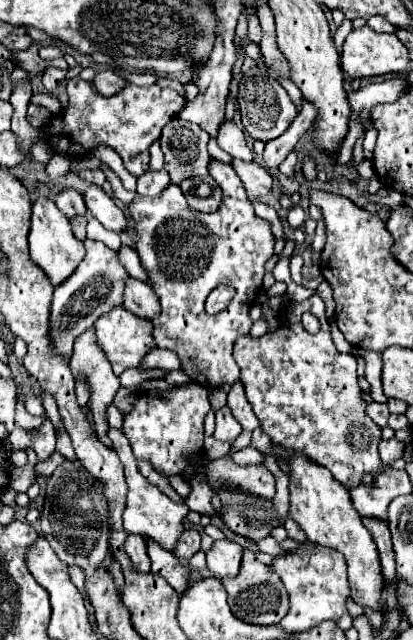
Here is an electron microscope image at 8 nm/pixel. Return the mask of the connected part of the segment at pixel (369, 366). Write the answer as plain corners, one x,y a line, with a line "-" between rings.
357,348
359,356
365,360
365,376
371,384
371,396
375,402
387,402
387,396
381,388
381,354
373,350
361,350

